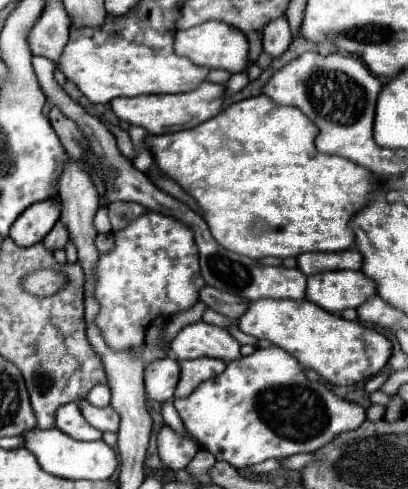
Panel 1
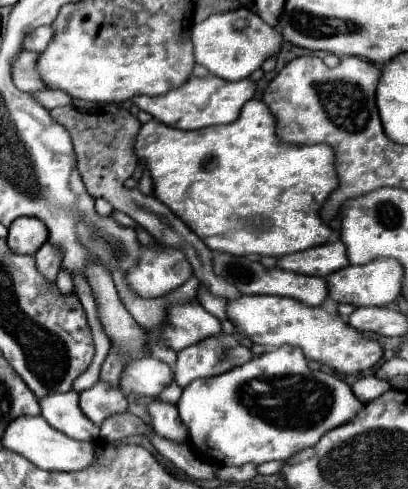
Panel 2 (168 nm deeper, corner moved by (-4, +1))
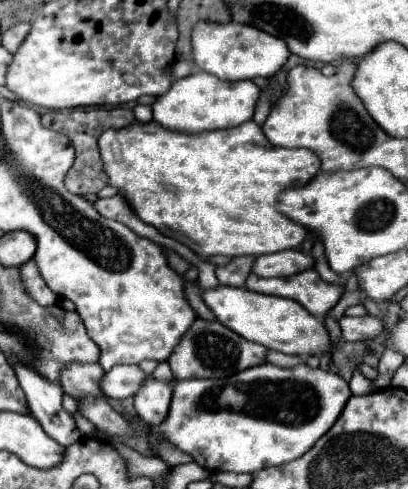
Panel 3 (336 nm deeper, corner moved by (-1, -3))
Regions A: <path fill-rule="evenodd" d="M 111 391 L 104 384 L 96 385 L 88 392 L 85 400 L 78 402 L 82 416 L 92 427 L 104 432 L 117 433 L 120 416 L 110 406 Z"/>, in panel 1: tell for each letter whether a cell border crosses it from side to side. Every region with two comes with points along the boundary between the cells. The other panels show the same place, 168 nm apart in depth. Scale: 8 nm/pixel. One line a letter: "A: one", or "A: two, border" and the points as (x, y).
A: two, border (84, 400), (94, 406), (109, 406)

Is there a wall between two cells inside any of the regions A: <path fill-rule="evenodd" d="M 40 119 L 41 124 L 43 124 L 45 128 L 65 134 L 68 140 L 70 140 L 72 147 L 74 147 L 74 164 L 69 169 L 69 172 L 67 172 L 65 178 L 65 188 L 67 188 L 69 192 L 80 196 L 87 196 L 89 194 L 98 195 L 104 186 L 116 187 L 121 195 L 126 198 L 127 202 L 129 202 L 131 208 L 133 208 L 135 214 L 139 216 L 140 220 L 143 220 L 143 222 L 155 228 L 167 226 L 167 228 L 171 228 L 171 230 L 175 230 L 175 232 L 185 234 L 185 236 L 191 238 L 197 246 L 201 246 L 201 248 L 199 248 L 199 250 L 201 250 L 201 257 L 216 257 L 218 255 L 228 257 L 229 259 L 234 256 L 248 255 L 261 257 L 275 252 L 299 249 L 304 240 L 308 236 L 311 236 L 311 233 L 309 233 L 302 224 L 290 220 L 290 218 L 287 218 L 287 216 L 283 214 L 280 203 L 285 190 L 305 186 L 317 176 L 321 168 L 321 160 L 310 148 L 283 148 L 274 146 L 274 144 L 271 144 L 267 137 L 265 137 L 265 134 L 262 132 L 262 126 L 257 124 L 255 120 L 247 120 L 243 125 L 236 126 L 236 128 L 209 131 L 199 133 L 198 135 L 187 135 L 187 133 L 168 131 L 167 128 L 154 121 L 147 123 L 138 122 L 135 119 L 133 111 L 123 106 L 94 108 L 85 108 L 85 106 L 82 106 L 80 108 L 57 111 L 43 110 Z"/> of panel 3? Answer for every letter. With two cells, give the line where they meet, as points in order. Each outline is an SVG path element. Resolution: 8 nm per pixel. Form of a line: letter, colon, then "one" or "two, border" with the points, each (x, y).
A: two, border (136, 121), (125, 127), (108, 128), (98, 138), (100, 158), (108, 184)

